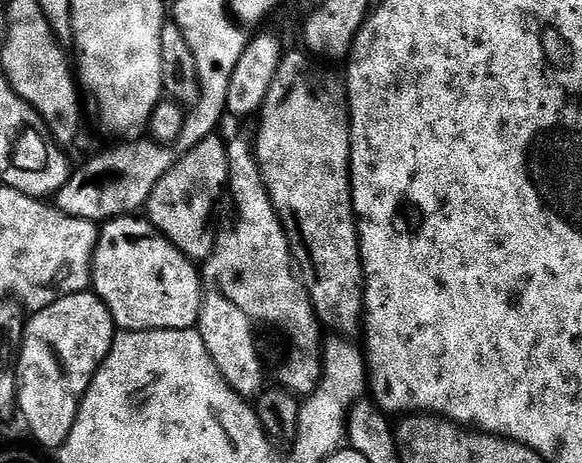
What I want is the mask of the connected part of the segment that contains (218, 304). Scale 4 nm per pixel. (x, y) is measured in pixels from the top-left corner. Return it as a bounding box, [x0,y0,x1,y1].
[196,140,320,394]

